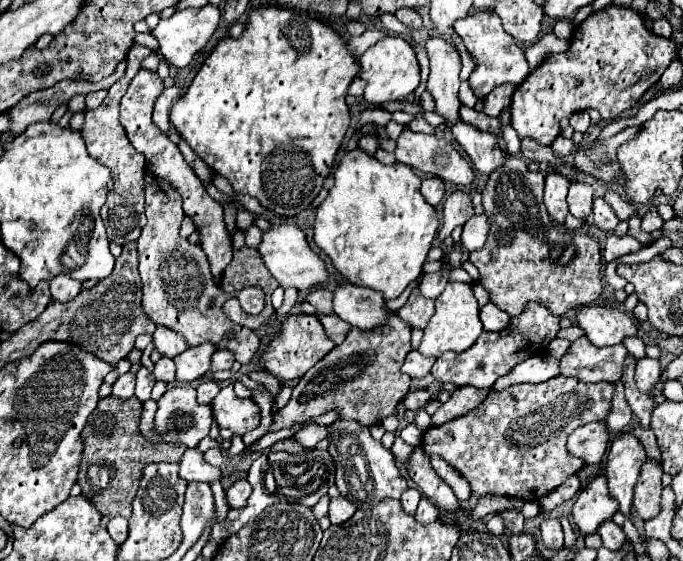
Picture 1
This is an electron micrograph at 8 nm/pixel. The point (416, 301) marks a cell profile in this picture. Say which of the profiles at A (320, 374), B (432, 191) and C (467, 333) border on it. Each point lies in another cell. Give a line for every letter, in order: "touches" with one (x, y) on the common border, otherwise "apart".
A: touches (403, 321)
B: apart
C: touches (431, 315)

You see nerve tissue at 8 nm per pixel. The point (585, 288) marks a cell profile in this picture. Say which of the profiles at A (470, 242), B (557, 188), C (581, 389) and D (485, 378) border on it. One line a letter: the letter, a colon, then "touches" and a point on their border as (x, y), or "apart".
A: touches (486, 234)
B: touches (546, 208)
C: apart
D: touches (541, 304)

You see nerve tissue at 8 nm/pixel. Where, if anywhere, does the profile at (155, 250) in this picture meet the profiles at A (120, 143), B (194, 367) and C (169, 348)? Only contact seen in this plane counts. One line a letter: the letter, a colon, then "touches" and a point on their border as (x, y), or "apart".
A: touches (144, 213)
B: touches (201, 344)
C: touches (175, 332)

